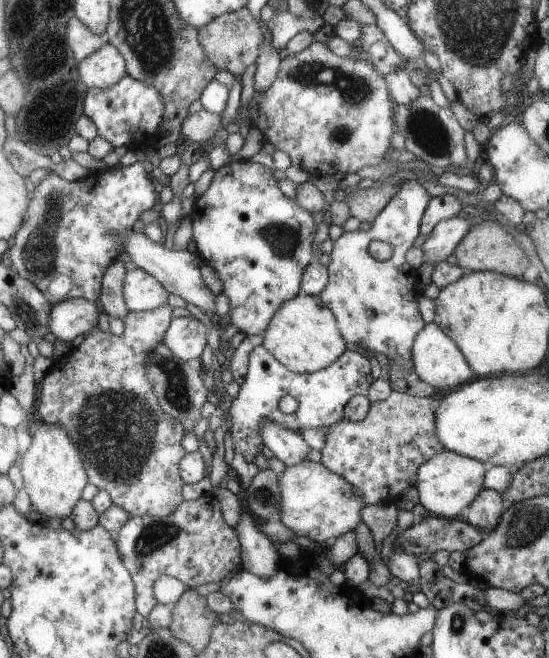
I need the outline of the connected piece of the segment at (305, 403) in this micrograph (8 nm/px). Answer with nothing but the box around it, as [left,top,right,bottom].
[229,345,372,464]

